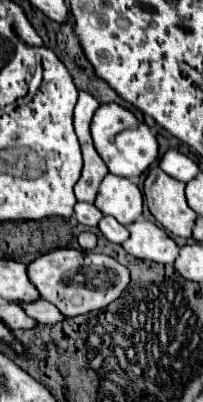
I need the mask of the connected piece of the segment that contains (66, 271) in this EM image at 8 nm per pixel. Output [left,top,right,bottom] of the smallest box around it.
[27,248,129,318]

